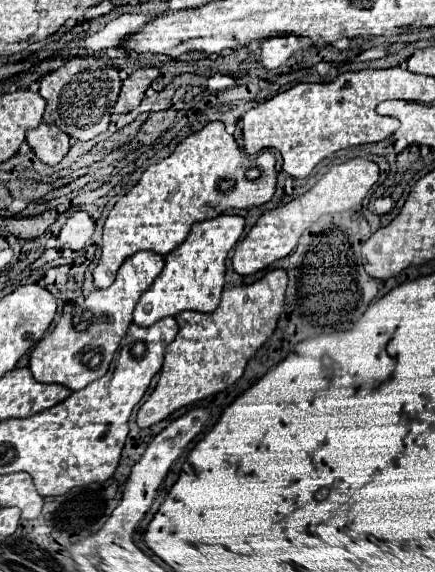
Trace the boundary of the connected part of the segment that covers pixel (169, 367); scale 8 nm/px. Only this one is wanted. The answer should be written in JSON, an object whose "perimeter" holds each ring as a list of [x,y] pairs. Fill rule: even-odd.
{"perimeter":[[[271,270],[261,280],[249,286],[225,288],[215,312],[181,312],[175,316],[179,324],[177,338],[167,346],[159,382],[145,404],[139,408],[137,424],[149,428],[165,420],[175,410],[199,402],[211,394],[227,390],[235,384],[249,362],[249,358],[273,334],[279,314],[283,310],[287,288],[287,272]]]}

